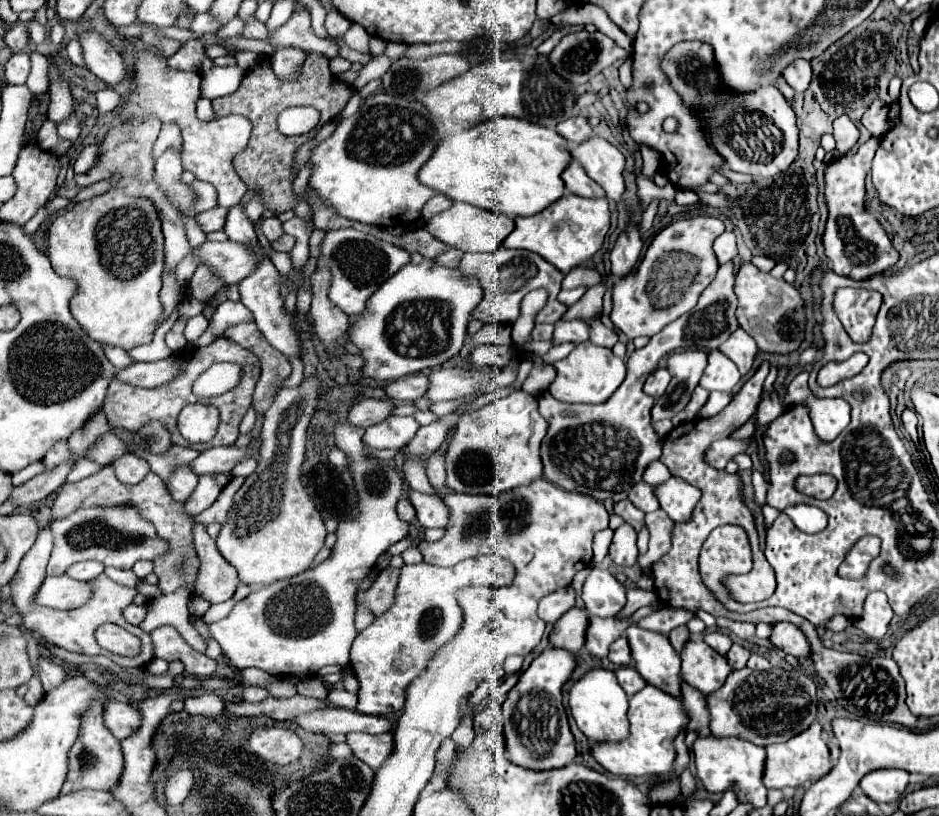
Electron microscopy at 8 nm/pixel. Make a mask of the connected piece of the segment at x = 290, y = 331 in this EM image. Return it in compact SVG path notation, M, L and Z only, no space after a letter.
M262 257L262 261L258 261L258 269L254 273L250 273L250 277L244 277L242 283L238 283L240 301L254 313L254 319L256 319L260 333L266 337L266 341L272 347L276 347L284 355L296 355L298 357L302 343L300 343L300 337L296 333L294 319L288 313L284 313L284 299L278 293L278 285L280 285L280 273L276 271L270 257Z

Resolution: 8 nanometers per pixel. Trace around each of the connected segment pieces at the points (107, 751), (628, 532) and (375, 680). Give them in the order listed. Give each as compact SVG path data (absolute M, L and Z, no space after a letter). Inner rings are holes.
M94 701L94 705L90 705L90 709L82 717L82 733L70 749L70 771L68 771L62 793L78 791L84 787L110 791L118 783L122 767L124 767L124 761L122 761L120 741L104 727L102 705L100 705L100 701Z
M624 523L614 531L614 539L610 545L610 559L622 567L632 567L636 563L638 547L636 547L636 531L632 525Z
M480 555L480 557L474 557L474 559L464 559L462 563L458 563L454 567L448 567L448 569L428 565L428 563L404 565L400 569L398 589L396 589L392 607L382 617L376 617L370 627L360 631L358 637L354 639L354 645L352 645L350 665L354 669L356 679L360 681L356 711L366 713L366 715L388 715L388 713L400 711L404 707L406 685L412 679L416 679L418 673L424 671L424 667L428 665L434 649L440 649L446 643L446 639L452 639L456 635L456 631L460 629L462 611L460 611L460 605L456 603L454 593L458 589L468 586L502 589L502 587L508 587L512 583L512 577L514 577L512 563L508 563L506 559L502 559L498 555Z

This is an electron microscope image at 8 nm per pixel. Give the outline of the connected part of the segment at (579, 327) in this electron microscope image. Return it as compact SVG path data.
M560 319L556 323L552 343L554 345L584 343L584 341L588 341L588 337L590 337L590 319L572 319L572 321Z

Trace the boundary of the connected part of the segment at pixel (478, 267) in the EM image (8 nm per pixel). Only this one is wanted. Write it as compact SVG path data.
M498 247L496 253L466 253L464 259L460 261L458 269L464 271L466 275L478 277L478 281L482 285L484 297L472 311L472 319L478 319L482 323L504 323L504 325L514 323L524 295L528 291L540 289L540 287L548 289L548 295L550 295L546 307L536 317L540 323L556 323L568 311L568 307L558 301L558 293L562 289L564 275L558 273L558 269L554 269L554 265L550 265L548 261L542 261L542 257L538 257L536 253L530 253L524 249L514 251L514 249L506 249L506 247Z

